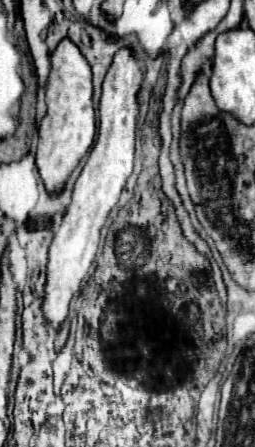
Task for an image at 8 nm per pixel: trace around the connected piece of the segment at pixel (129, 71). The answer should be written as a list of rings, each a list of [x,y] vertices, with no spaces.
[[[121,48],[103,82],[103,94],[99,100],[99,134],[93,144],[89,158],[75,182],[73,200],[59,224],[57,234],[49,246],[45,296],[41,302],[45,324],[59,332],[67,314],[69,302],[79,292],[83,278],[87,276],[99,248],[101,228],[105,226],[109,212],[119,202],[119,194],[133,172],[133,152],[135,152],[135,120],[137,120],[137,92],[143,80],[141,62],[133,56],[131,48]]]

